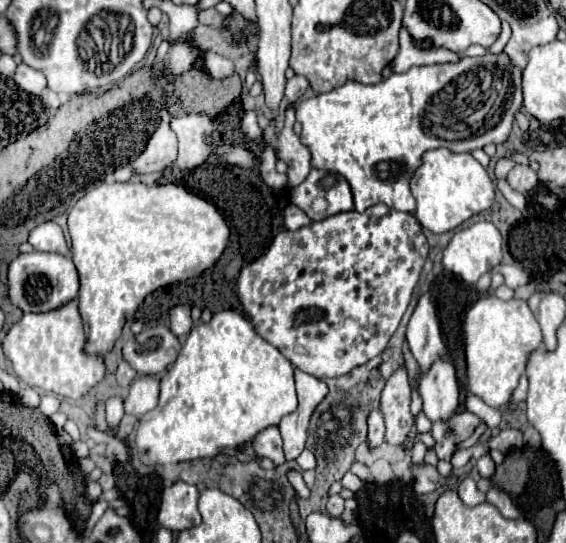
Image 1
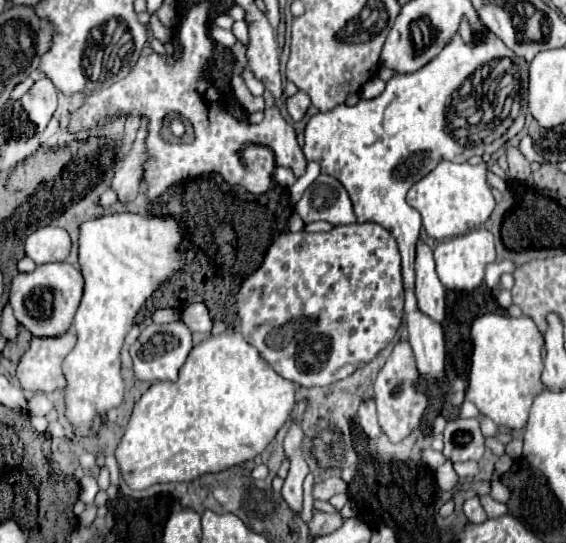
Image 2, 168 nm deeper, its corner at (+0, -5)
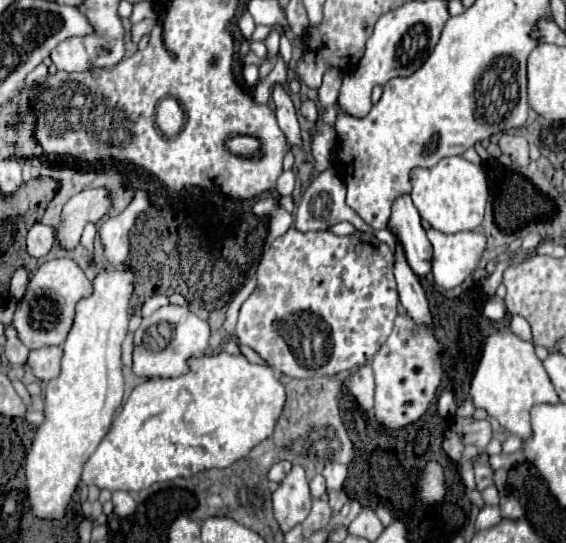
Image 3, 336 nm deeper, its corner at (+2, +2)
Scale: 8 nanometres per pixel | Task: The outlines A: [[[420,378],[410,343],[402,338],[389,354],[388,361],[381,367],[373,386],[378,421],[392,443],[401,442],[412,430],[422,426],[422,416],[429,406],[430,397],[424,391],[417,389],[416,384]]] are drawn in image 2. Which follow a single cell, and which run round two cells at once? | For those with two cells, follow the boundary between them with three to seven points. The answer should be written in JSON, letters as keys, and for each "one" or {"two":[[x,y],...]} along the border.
{"A":"one"}

